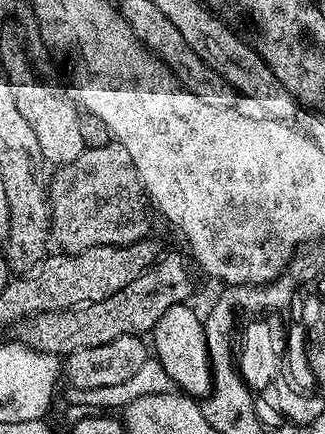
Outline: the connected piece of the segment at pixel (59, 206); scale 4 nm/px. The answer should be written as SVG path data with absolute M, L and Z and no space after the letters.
M110 141L106 145L85 147L82 157L57 166L53 171L56 172L50 175L50 231L55 242L56 239L60 242L61 252L77 255L95 247L121 247L149 234L150 203L134 169L134 161L130 161L130 153L126 153L120 143Z

